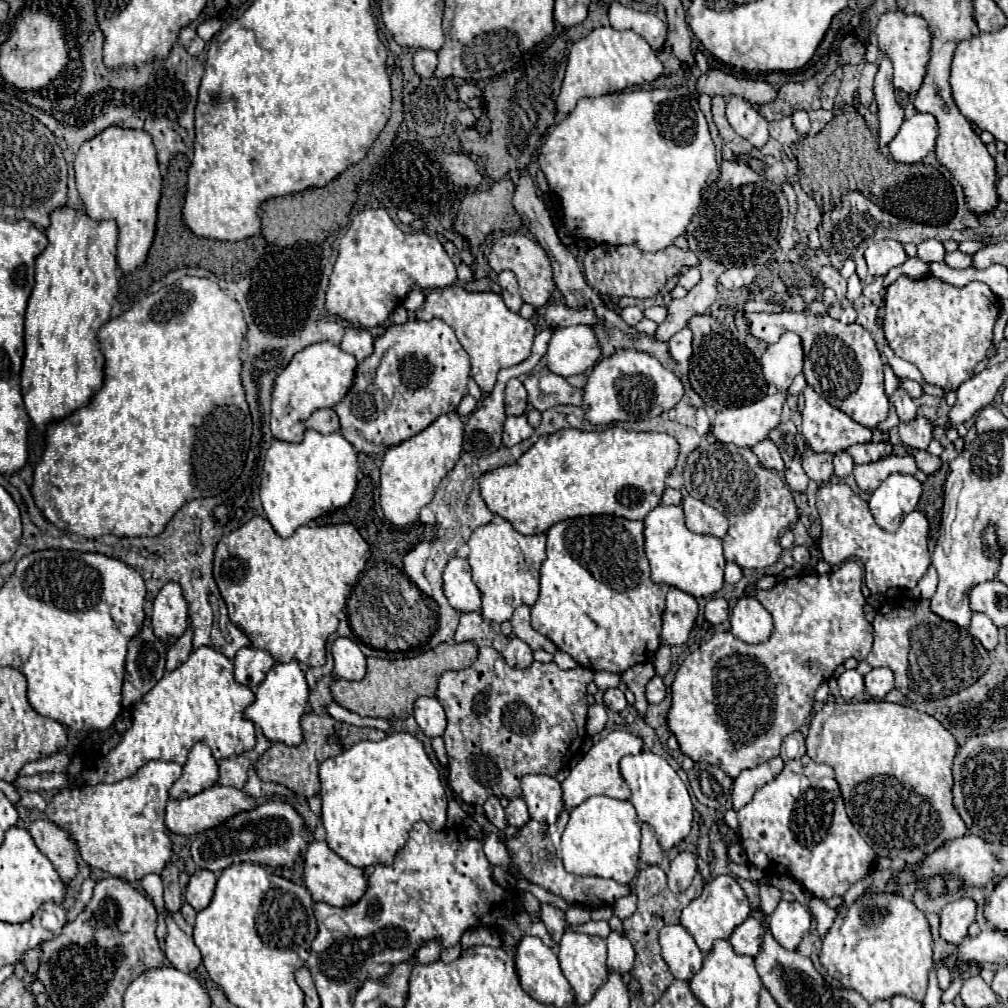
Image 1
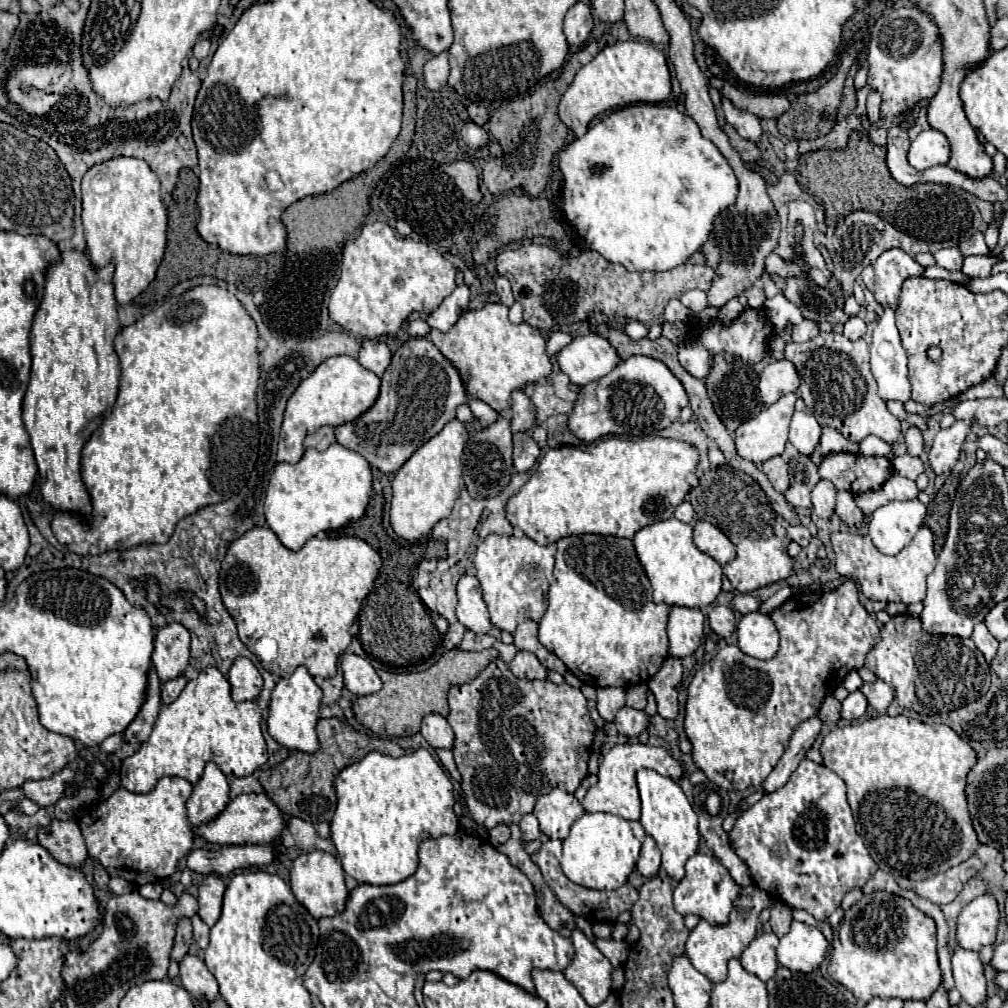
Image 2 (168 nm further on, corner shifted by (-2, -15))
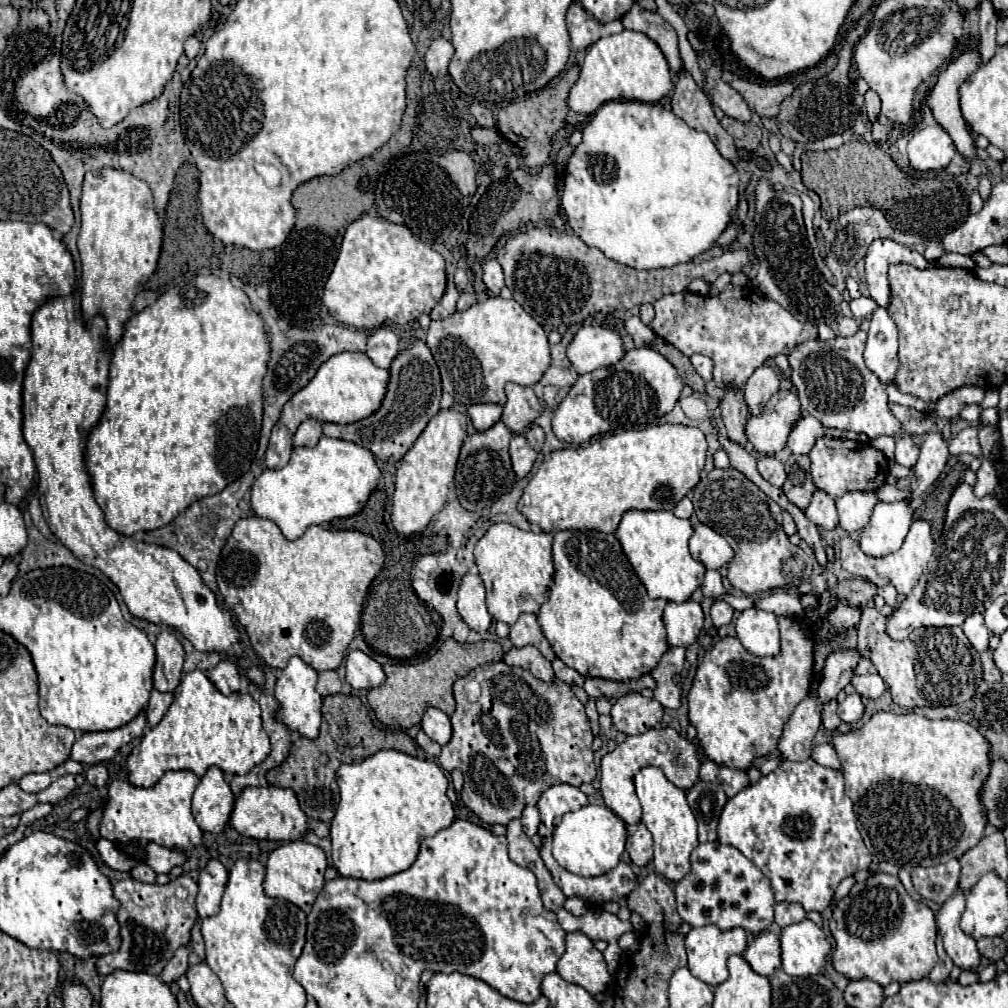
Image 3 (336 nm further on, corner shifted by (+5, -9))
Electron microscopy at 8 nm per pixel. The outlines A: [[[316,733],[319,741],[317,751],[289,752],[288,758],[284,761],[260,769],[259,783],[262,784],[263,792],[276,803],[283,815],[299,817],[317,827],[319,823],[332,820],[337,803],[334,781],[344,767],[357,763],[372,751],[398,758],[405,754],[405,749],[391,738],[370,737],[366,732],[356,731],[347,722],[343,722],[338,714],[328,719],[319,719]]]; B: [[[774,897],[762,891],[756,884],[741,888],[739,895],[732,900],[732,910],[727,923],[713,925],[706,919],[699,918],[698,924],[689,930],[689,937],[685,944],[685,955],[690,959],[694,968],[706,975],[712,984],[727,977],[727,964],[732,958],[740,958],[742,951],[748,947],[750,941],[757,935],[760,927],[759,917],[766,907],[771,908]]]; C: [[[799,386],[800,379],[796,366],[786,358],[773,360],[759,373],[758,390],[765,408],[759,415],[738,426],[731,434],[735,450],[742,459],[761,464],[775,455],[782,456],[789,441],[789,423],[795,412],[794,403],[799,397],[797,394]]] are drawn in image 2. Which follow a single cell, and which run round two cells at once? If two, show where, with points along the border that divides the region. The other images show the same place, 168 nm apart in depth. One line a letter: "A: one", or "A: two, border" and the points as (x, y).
A: one
B: one
C: two, border (796, 392), (787, 392), (771, 404), (765, 406)

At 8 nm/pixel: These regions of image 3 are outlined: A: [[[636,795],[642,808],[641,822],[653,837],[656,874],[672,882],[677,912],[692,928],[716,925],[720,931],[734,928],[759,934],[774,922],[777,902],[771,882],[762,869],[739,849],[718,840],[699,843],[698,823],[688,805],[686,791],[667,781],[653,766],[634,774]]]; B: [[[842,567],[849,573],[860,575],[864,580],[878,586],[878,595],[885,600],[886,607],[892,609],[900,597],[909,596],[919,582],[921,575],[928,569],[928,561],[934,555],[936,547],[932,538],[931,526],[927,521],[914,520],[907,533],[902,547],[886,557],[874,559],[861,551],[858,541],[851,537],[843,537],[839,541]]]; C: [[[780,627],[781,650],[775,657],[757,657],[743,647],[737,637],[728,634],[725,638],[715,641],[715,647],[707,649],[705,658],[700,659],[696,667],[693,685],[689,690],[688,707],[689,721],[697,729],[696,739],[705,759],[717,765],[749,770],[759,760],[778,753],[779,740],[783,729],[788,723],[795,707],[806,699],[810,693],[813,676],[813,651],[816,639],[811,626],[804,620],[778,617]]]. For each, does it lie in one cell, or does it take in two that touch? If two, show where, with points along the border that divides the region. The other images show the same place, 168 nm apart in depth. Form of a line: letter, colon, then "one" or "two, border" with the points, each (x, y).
A: two, border (698, 842), (689, 855), (690, 869), (673, 885)
B: two, border (878, 586), (888, 582), (899, 597)
C: one

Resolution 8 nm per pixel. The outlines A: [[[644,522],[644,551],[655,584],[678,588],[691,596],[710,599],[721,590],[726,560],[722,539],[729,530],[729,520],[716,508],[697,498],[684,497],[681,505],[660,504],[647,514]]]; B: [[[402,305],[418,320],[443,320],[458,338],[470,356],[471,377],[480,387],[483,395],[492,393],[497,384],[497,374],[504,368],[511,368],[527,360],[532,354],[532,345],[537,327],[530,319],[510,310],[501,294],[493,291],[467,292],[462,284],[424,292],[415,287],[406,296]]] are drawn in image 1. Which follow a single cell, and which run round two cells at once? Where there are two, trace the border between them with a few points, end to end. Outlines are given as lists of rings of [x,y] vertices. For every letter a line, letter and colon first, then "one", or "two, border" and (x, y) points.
A: two, border (681, 505), (684, 523), (691, 531), (715, 535), (721, 539)
B: two, border (425, 292), (424, 302), (412, 314)

